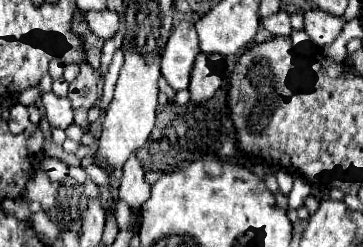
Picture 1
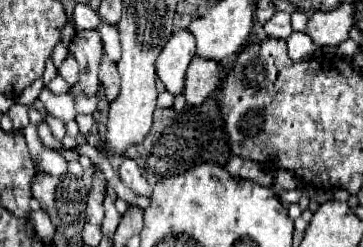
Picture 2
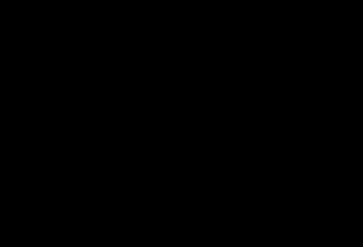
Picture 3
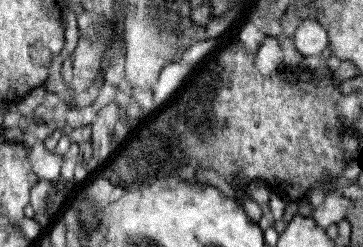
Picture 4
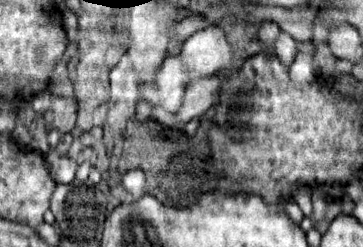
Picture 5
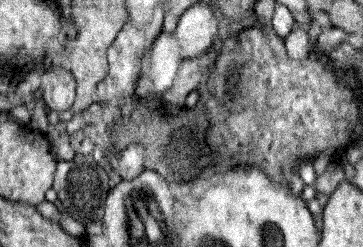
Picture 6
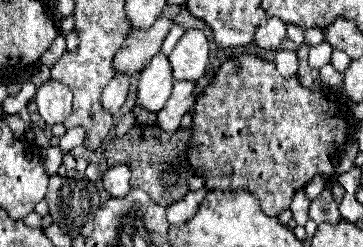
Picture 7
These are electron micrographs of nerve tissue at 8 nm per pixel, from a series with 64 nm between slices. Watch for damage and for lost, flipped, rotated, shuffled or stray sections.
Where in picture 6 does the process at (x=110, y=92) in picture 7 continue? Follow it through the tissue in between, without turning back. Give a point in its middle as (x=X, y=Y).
(x=108, y=89)

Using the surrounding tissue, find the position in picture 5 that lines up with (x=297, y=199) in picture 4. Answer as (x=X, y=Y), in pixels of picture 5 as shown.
(x=338, y=198)

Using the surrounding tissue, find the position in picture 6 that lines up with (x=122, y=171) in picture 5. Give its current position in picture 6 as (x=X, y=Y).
(x=123, y=147)

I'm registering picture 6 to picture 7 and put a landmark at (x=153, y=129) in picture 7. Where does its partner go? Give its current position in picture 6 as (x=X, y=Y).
(x=158, y=110)

